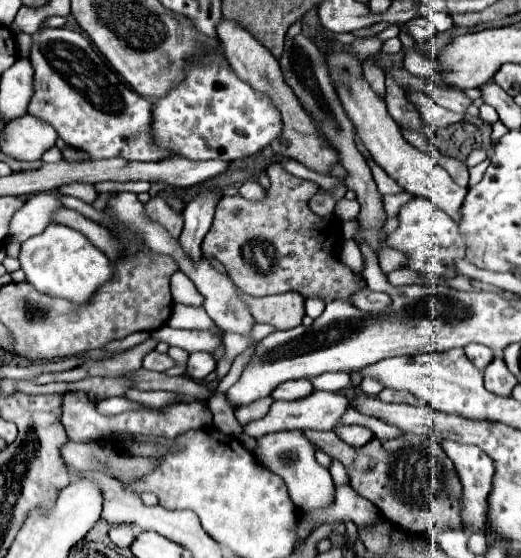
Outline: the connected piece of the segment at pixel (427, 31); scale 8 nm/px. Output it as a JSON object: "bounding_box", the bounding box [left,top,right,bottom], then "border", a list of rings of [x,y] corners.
{"bounding_box":[406,16,436,42],"border":[[[420,16],[420,18],[414,18],[414,20],[406,22],[406,28],[408,28],[408,34],[410,34],[416,42],[426,42],[428,38],[432,38],[432,36],[436,34],[434,24],[432,24],[426,16]]]}

